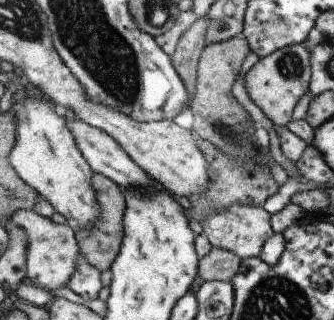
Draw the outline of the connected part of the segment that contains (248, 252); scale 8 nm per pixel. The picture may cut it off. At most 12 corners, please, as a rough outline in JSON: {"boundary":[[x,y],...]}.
{"boundary":[[235,204],[200,223],[213,247],[258,258],[275,234],[262,206]]}

